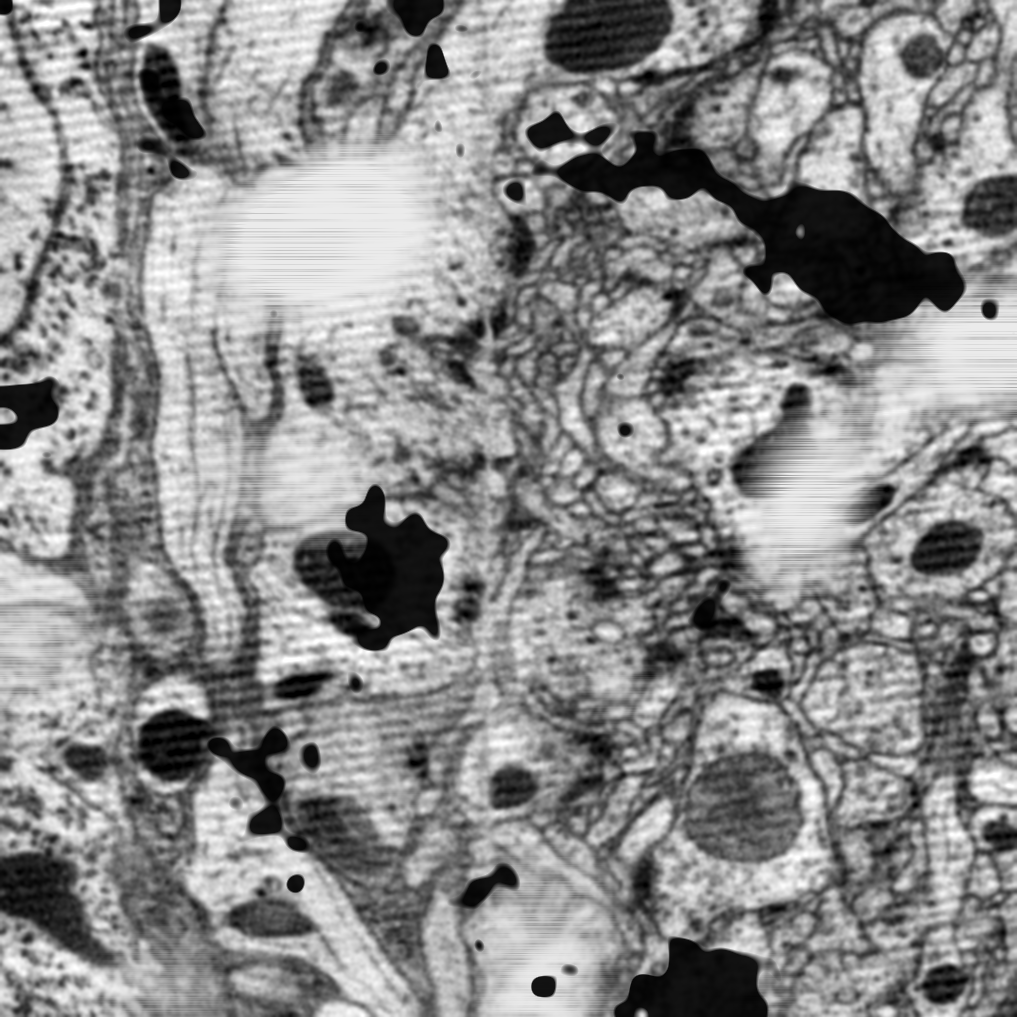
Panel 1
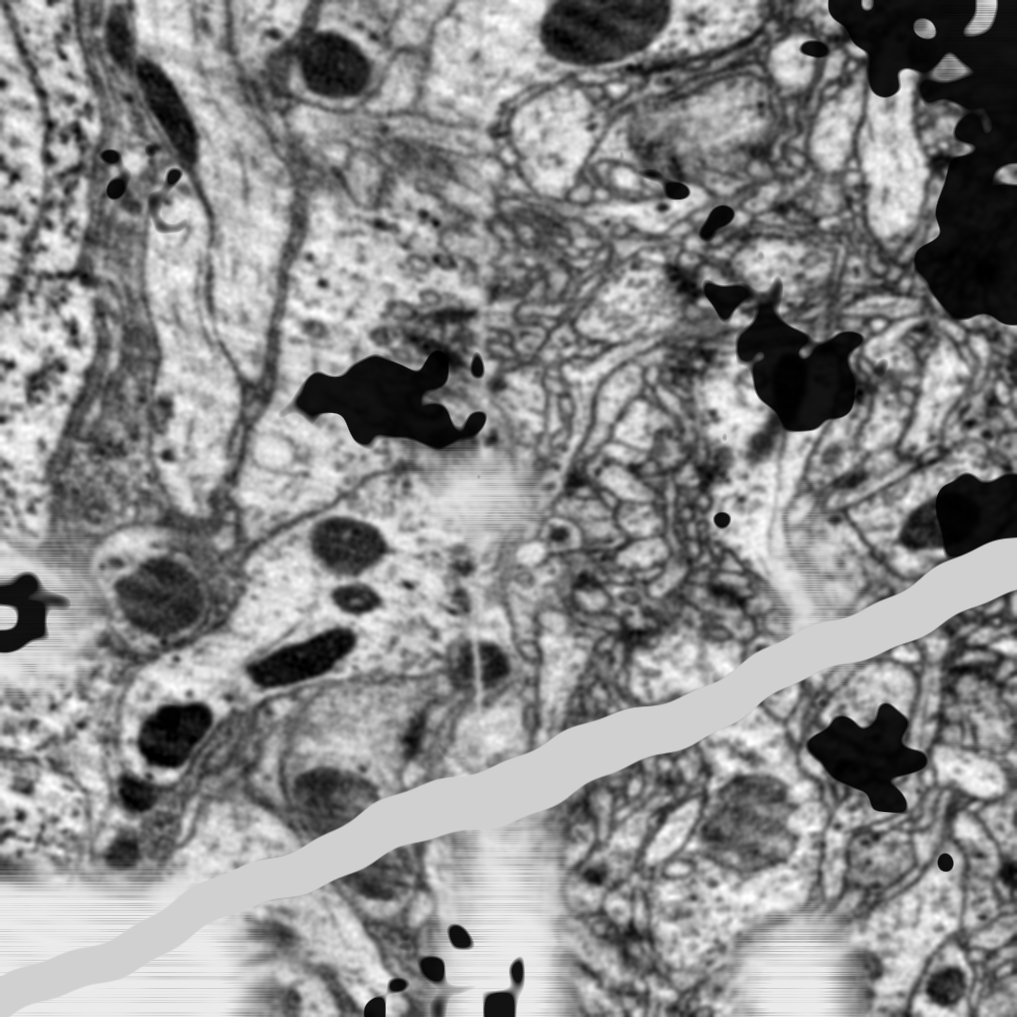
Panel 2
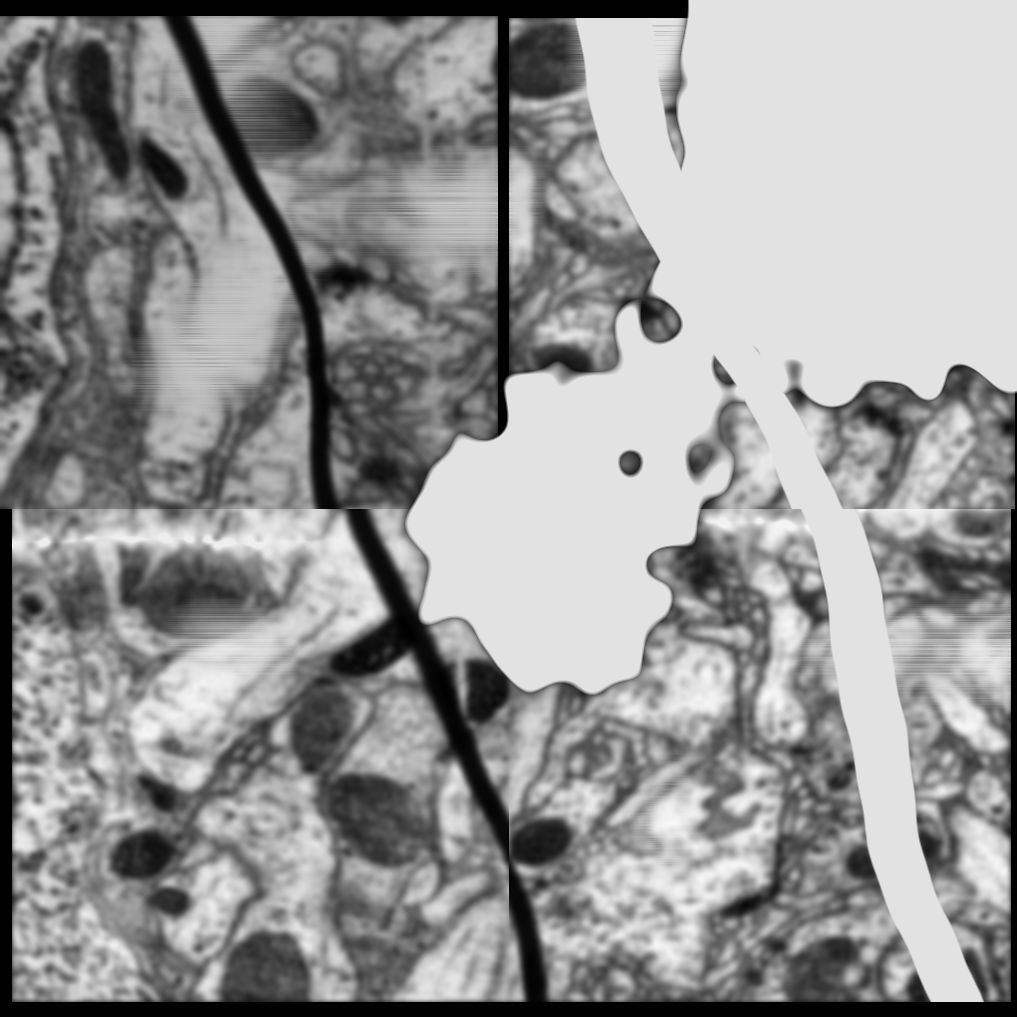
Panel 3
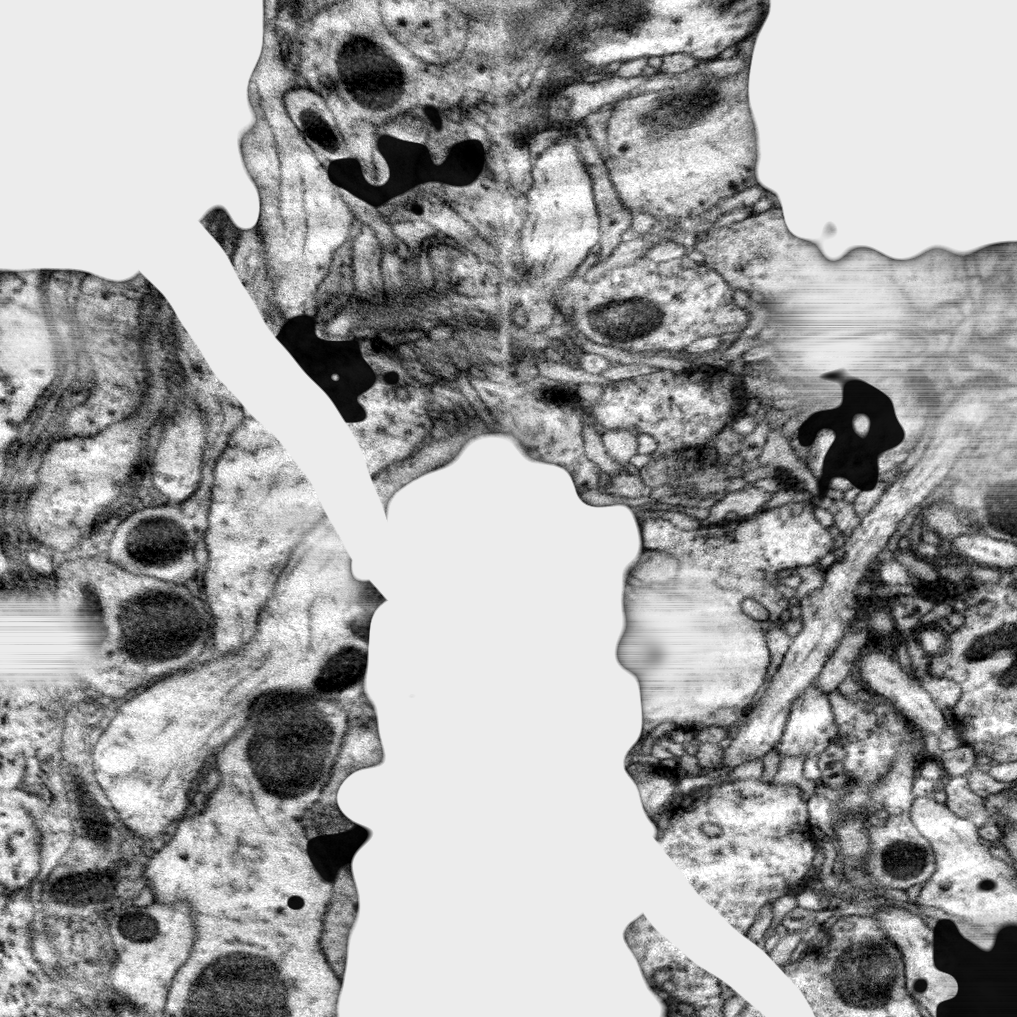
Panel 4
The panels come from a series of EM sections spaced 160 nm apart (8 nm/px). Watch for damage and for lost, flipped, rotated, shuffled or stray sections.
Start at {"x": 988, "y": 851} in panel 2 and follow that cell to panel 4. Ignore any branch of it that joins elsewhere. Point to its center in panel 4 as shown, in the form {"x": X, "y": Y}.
{"x": 968, "y": 805}

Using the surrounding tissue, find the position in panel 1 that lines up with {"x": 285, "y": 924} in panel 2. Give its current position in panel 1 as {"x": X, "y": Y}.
{"x": 277, "y": 905}

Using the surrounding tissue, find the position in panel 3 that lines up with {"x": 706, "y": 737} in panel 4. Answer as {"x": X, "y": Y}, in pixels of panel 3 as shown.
{"x": 660, "y": 745}

